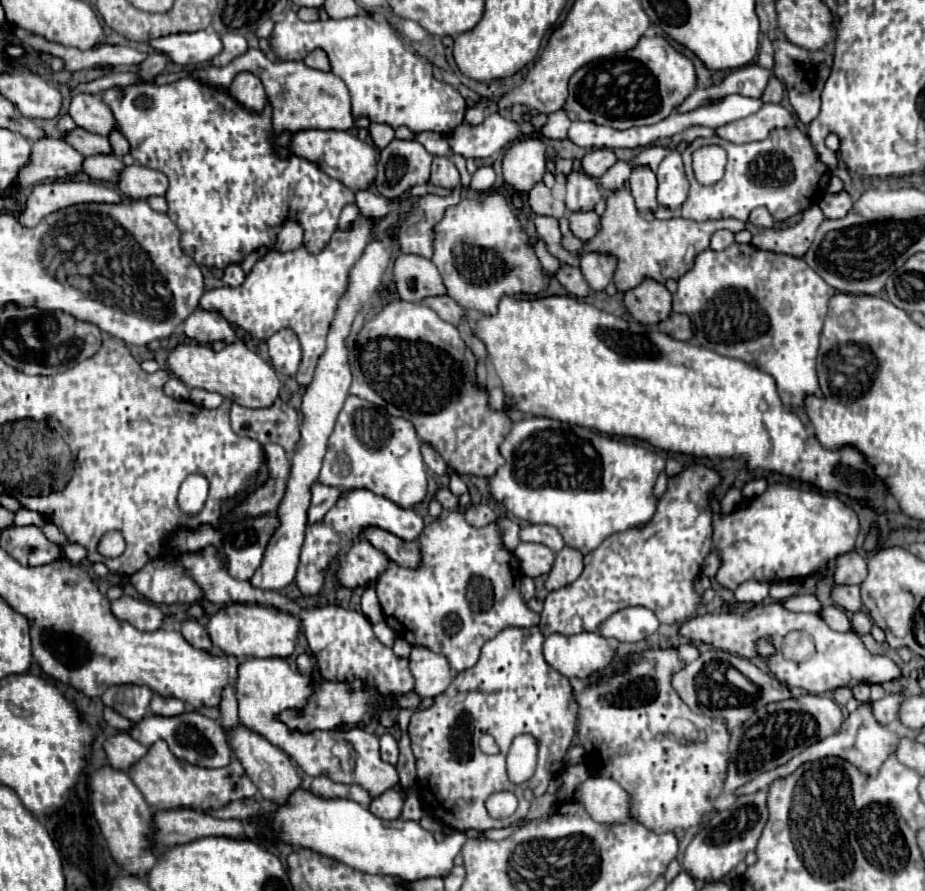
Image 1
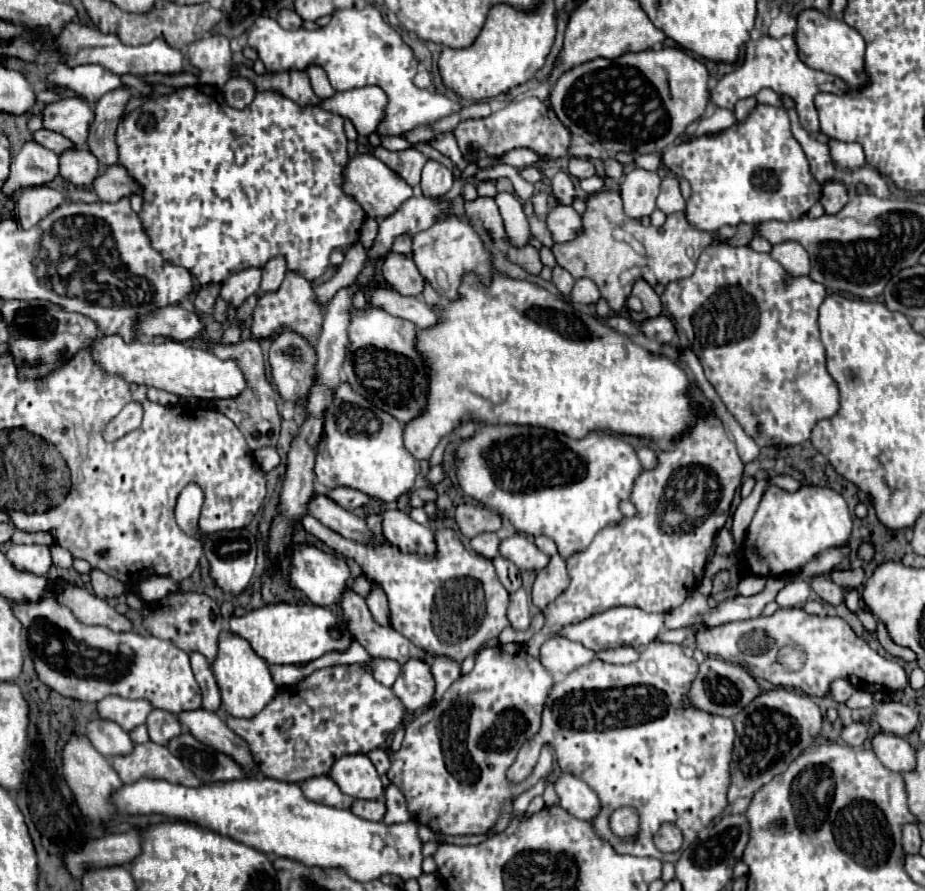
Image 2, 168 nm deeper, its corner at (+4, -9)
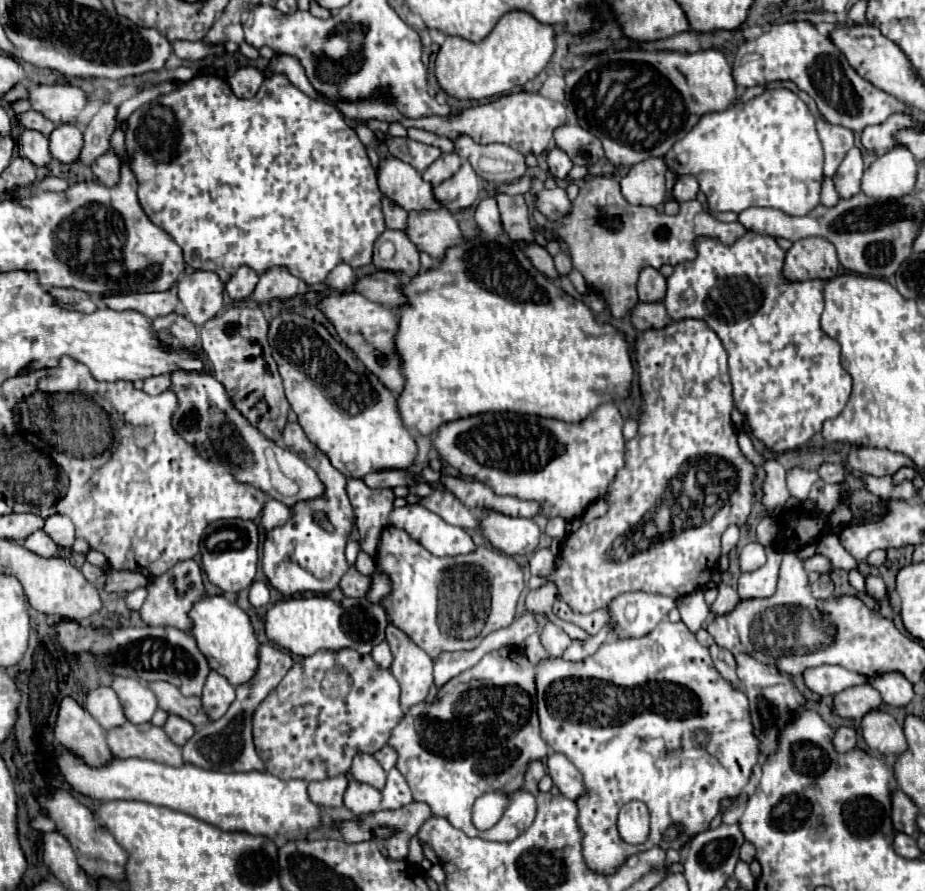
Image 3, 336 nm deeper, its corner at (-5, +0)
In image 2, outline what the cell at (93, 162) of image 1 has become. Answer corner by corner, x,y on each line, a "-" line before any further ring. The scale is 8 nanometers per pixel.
69,149
69,153
59,155
59,175
73,185
91,187
99,173
97,159
87,149

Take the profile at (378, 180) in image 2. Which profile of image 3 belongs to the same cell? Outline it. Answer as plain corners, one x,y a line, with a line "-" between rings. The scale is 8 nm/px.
394,156
380,158
378,186
384,198
396,202
408,212
440,208
438,200
434,200
432,186
422,180
420,172

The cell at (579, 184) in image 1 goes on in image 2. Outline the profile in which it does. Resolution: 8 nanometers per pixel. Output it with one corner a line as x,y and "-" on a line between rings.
557,171
553,181
551,181
551,189
553,189
553,195
557,197
559,203
563,205
571,205
573,203
573,197
575,197
575,185
571,181
571,177
563,171

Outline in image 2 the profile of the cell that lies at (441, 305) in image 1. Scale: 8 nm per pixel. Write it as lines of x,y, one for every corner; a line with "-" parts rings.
391,287
371,289
369,303
373,307
385,309
393,317
401,317
401,319
411,321
419,329
427,329
427,327
435,325
435,321
437,321
437,315
429,305
425,305
423,301
419,301
415,297
401,297
401,293
397,293

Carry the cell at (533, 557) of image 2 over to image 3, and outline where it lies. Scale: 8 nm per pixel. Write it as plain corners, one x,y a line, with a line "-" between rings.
488,512
482,518
482,532
494,548
500,548
508,556
530,554
538,548
540,530
530,518
510,518
498,512

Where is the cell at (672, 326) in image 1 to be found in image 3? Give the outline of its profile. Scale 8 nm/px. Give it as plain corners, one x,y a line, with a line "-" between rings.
654,302
654,304
636,304
632,308
632,324
636,330
644,332
650,328
666,328
668,324
672,324
672,318
666,312
666,306
662,302

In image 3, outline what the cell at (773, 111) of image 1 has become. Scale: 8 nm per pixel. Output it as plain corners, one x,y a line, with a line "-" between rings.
812,102
812,116
816,120
816,130
818,130
822,148
824,148
824,176
832,178
836,174
840,162
844,160
846,152
854,146
854,134
848,128
826,124
820,118
814,102

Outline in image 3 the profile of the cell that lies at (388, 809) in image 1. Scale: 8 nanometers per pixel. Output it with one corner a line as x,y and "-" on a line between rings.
350,778
350,788
346,790
346,800
344,806
354,814
354,816
368,816
380,810
382,802
382,792
376,790
370,784
356,782

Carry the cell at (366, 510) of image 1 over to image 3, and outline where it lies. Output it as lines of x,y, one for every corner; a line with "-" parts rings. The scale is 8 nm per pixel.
420,504
394,508
390,512
390,524
406,530
412,540
422,544
434,556
458,556
476,548
464,528
446,524
438,514

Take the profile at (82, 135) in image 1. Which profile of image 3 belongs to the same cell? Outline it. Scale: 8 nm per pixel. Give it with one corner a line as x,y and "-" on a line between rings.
30,110
30,112
26,112
26,114
18,114
18,120
20,120
26,128
38,130
38,132
42,132
42,134
46,134
46,136
50,136
50,134
54,132
54,128
56,128
54,122
46,120
40,112
34,112
34,110

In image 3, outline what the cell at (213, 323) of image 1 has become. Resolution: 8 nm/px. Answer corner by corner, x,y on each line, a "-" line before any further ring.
152,292
152,294
126,294
126,296
112,296
102,298
106,306
112,310
134,310
142,312
150,320
156,320
160,316
168,316
178,310
178,296
172,296
168,292

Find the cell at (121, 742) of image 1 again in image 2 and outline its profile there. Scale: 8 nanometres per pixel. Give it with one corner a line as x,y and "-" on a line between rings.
105,719
89,721
87,737
93,743
93,747
105,757
125,755
133,749
133,741
129,739
129,733
123,731
115,721
105,721

